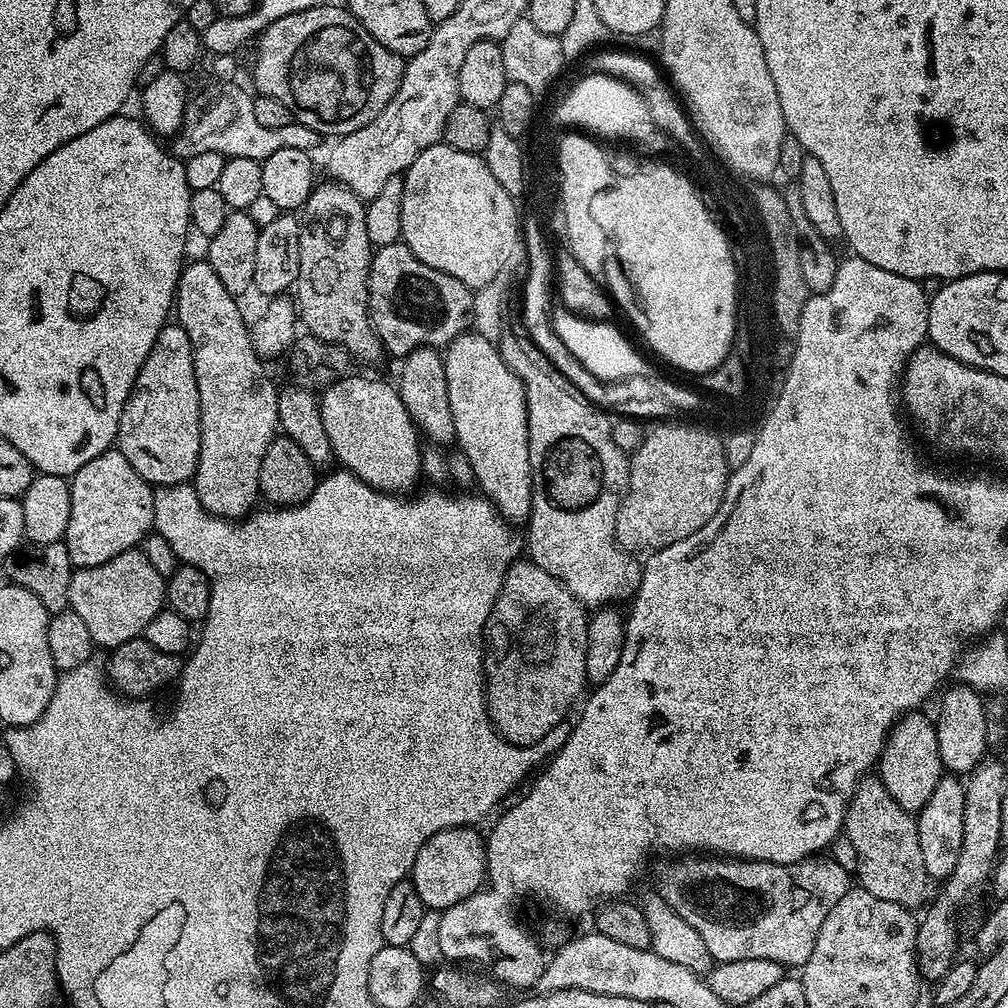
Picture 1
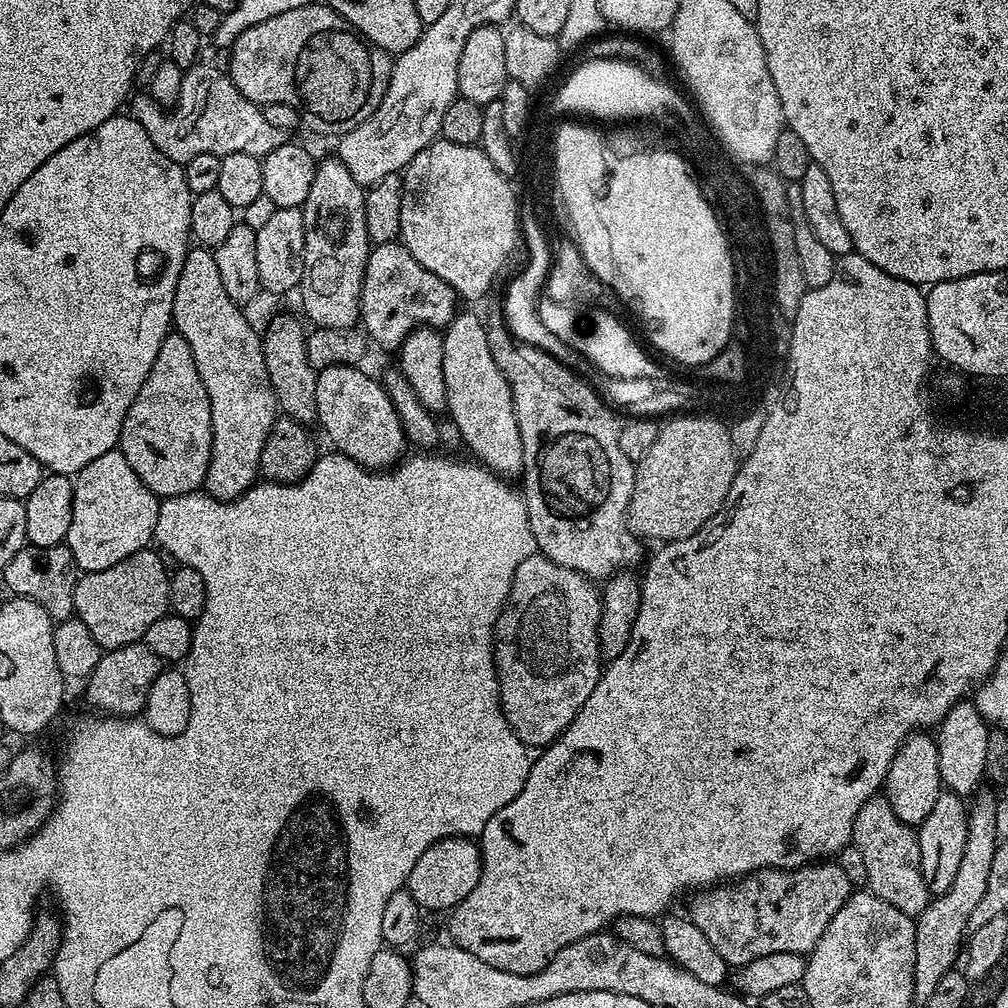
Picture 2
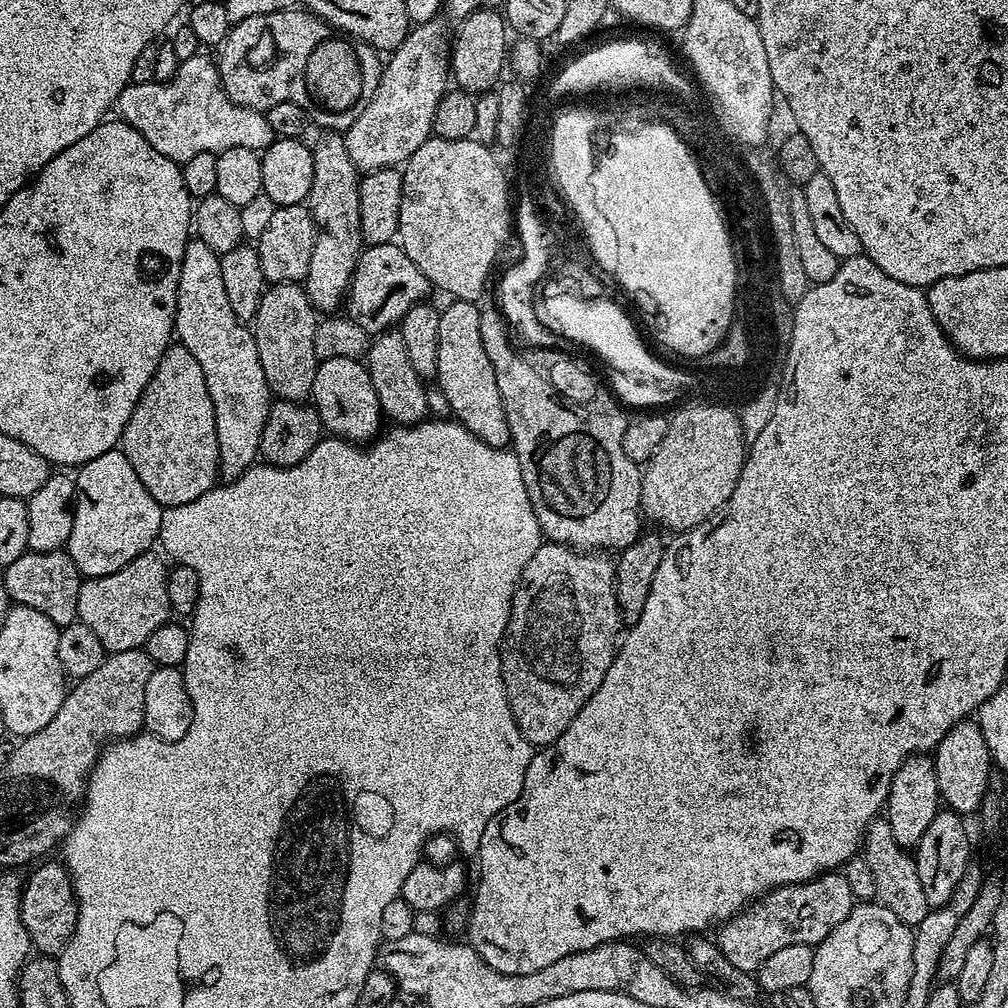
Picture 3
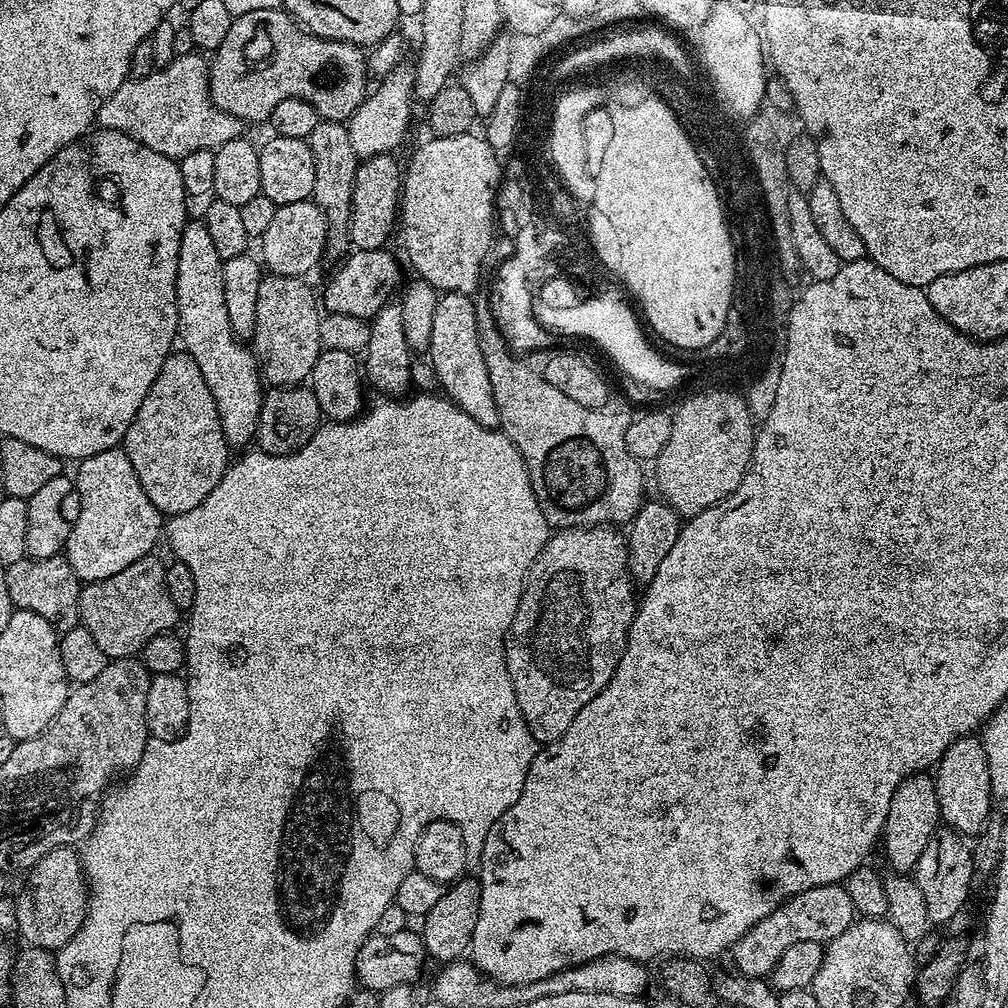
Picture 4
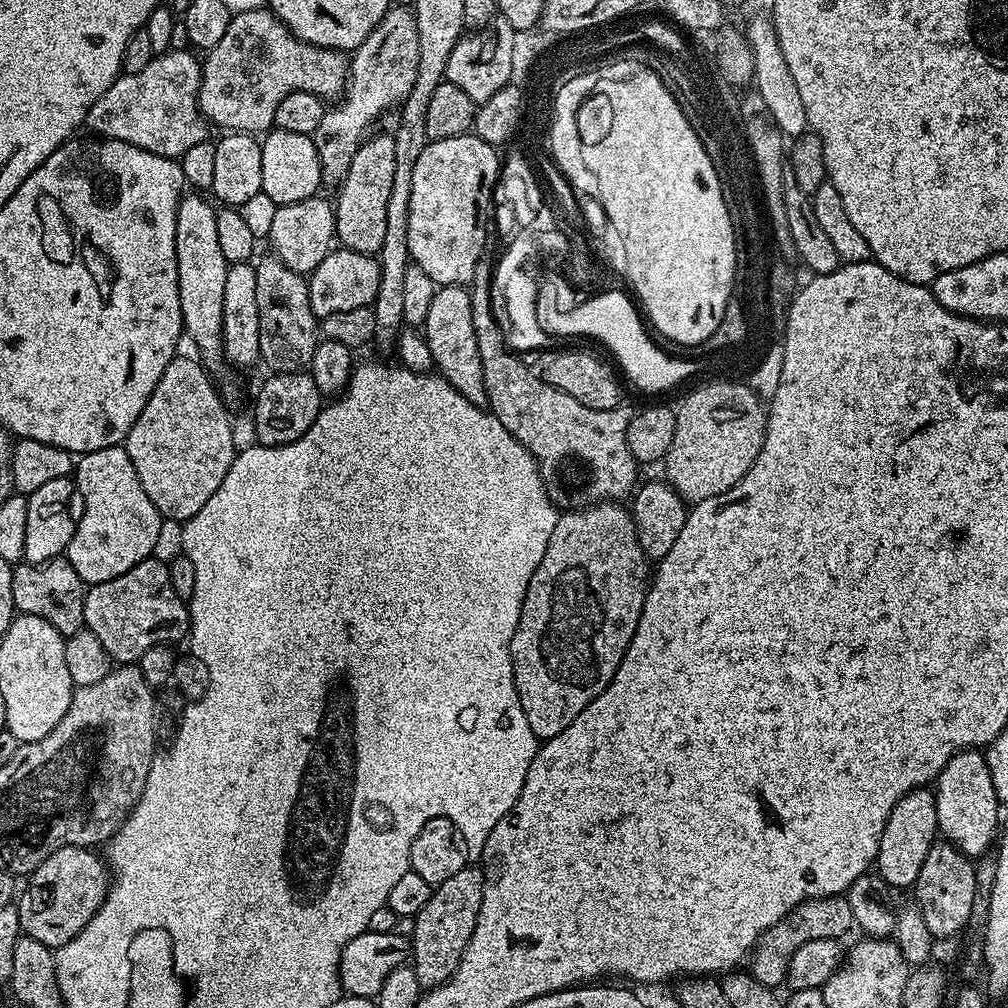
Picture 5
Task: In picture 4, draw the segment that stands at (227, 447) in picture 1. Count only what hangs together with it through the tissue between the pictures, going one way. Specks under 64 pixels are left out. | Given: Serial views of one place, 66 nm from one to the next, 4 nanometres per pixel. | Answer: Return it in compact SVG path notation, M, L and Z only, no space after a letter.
M195 218L189 219L184 225L178 246L178 340L183 351L191 354L194 362L198 362L202 378L206 378L210 394L214 394L222 422L222 434L229 449L236 450L253 443L266 388L251 347L236 336L230 326L230 314L226 314L226 294L222 294L224 262L214 248L203 222Z

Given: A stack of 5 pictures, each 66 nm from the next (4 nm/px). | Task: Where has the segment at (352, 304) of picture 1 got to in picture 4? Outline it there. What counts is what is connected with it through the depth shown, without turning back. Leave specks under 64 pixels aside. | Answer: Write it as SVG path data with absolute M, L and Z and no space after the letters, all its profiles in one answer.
M321 120L318 126L314 126L307 142L314 154L314 190L311 199L316 201L329 224L327 247L331 251L333 248L334 251L343 253L349 243L346 225L352 209L354 174L358 157L354 154L354 146L350 146L350 134L347 127L334 120Z

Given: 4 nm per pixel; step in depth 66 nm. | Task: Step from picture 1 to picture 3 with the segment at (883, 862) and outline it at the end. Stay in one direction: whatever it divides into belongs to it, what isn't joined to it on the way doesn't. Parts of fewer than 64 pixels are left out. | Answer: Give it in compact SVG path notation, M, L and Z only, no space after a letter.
M887 819L873 820L864 831L862 855L866 862L870 862L870 871L874 873L876 900L894 910L894 914L898 914L902 922L913 926L920 924L930 909L926 893L922 890L922 882L918 878L918 866L913 853L894 842L894 830L890 830Z

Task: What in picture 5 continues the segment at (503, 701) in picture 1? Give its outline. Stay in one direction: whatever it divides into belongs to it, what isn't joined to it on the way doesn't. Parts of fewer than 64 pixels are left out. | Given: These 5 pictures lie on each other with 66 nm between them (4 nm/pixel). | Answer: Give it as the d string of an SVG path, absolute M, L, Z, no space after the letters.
M601 502L590 508L561 511L546 554L542 554L542 562L530 578L510 651L518 698L537 741L562 734L588 703L606 690L634 638L634 630L638 630L644 594L650 587L650 561L638 542L631 511L620 507L624 506Z

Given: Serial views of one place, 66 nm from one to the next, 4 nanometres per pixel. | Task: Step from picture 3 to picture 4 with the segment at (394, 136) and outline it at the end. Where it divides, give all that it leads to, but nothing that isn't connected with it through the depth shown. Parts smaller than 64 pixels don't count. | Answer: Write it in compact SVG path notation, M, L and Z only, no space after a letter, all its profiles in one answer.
M397 66L379 81L380 85L373 87L365 96L363 102L354 110L354 114L349 116L346 121L346 127L350 134L350 146L354 146L354 154L358 158L367 158L377 156L383 152L392 154L397 150L396 147L404 140L404 135L408 132L408 127L412 124L412 104L414 105L414 76L411 71L408 72L404 66Z

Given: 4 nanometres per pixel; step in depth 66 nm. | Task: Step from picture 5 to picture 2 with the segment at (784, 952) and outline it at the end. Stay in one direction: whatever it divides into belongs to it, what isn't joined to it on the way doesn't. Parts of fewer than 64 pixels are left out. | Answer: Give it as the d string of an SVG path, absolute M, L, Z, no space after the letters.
M813 862L803 868L762 868L749 876L739 877L735 882L721 882L697 891L686 912L694 926L710 938L714 950L722 954L729 966L743 966L766 954L811 952L818 938L822 938L826 926L830 926L830 918L842 910L853 891L854 886L850 878L846 878L846 870L842 870L836 862Z

